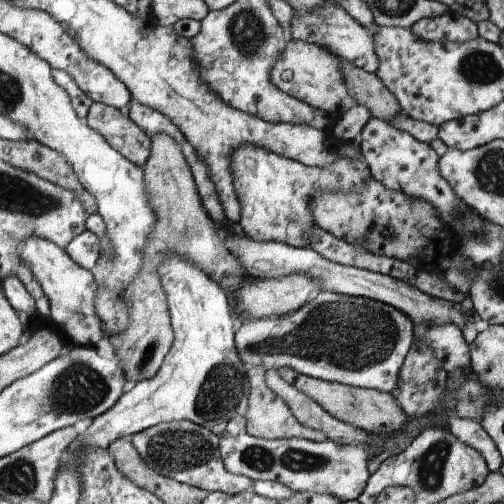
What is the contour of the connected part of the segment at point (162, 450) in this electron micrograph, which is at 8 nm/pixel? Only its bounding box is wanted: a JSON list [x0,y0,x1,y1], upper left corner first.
[132,420,253,494]

